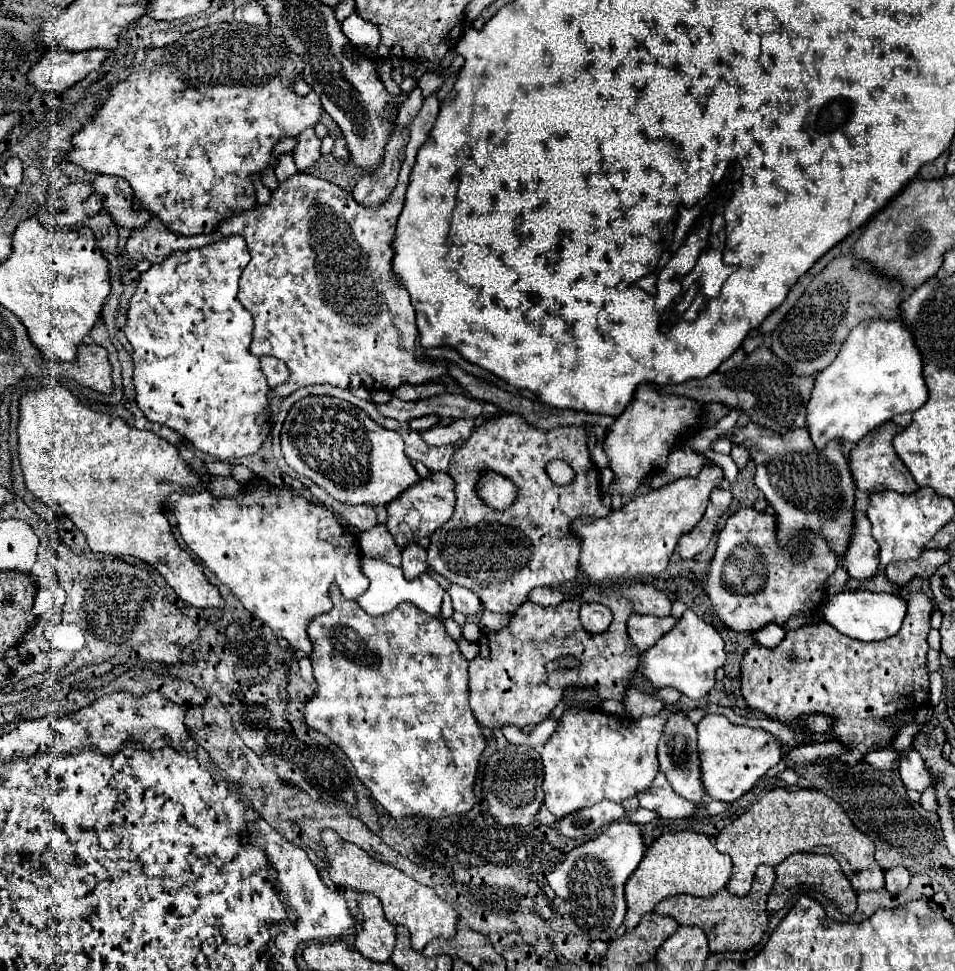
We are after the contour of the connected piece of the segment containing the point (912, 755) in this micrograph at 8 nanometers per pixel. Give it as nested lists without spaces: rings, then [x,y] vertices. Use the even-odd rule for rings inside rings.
[[[910,750],[904,758],[900,758],[900,778],[908,790],[918,790],[924,792],[928,786],[934,786],[934,780],[924,766],[922,756],[916,750]]]

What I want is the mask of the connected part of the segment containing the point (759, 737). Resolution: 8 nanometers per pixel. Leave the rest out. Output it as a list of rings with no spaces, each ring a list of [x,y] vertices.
[[[706,714],[698,728],[698,756],[702,784],[710,798],[732,802],[746,794],[772,766],[782,760],[782,746],[776,736],[762,728],[732,724],[724,714]]]

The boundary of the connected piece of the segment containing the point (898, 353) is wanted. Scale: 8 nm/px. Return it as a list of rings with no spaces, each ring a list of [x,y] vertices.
[[[862,322],[848,334],[834,362],[814,380],[814,390],[806,406],[808,432],[818,450],[830,440],[858,442],[892,416],[918,410],[926,398],[922,356],[902,322]]]

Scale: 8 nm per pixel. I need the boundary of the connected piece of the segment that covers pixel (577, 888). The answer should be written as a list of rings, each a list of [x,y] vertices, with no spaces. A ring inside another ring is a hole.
[[[618,820],[608,826],[598,838],[588,840],[574,850],[568,852],[566,860],[548,874],[548,884],[556,892],[556,896],[568,900],[572,904],[572,914],[576,924],[586,932],[592,940],[600,938],[610,942],[616,936],[616,930],[624,922],[626,902],[624,902],[624,884],[630,874],[636,870],[644,854],[642,832],[638,824]]]

